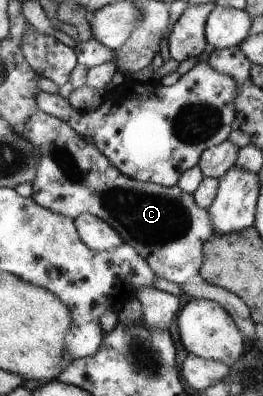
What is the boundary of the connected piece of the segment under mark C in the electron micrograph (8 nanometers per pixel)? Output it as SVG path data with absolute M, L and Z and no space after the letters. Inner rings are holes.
M39 109L27 119L22 129L22 137L38 151L38 171L36 179L31 183L33 190L31 198L40 204L40 207L68 215L72 219L86 212L103 219L119 232L126 244L139 251L152 271L166 281L178 283L180 286L199 273L204 261L204 245L215 234L215 228L212 227L208 209L200 207L192 193L182 191L178 185L163 187L160 184L140 182L124 175L95 144L84 139L71 124L64 123L62 119L56 119Z

